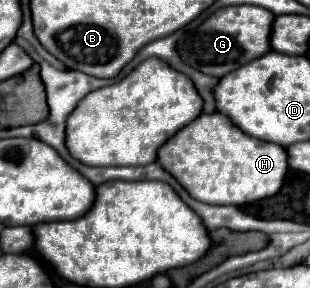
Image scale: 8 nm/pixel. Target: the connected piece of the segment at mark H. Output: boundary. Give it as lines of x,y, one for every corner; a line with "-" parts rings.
219,112
201,114
185,128
177,130
171,140
157,150
157,162
195,200
233,206
251,204
277,194
289,168
285,148
243,134

